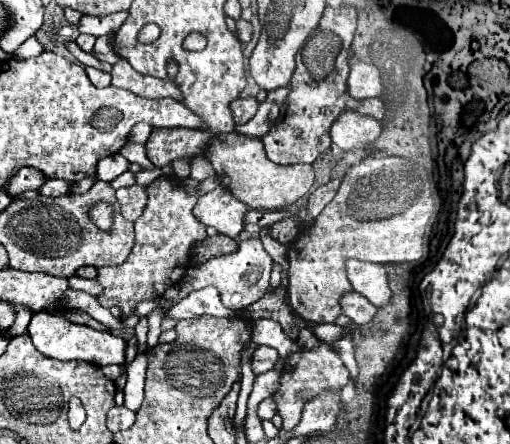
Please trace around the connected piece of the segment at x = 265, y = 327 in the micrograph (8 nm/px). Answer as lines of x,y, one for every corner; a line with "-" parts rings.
259,320
253,328
253,340
257,346
271,346
279,352
281,358
289,358
293,352
299,350
297,344
293,344
281,330
281,326
273,320

